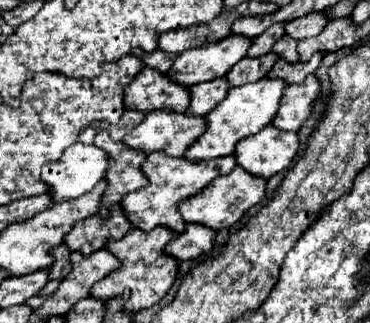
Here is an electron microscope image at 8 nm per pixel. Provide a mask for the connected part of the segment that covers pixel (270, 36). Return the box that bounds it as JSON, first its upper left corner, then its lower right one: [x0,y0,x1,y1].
[247,24,285,58]

